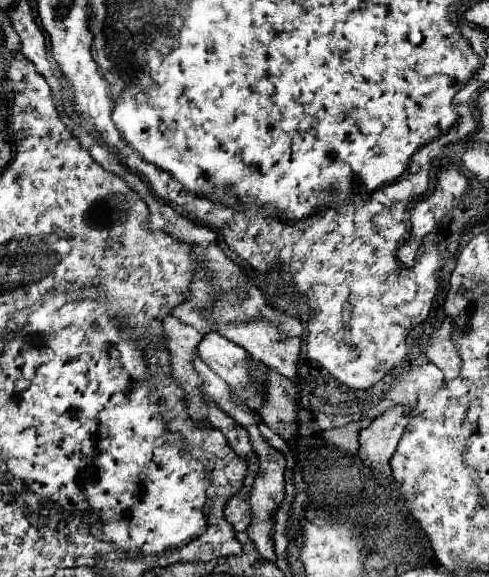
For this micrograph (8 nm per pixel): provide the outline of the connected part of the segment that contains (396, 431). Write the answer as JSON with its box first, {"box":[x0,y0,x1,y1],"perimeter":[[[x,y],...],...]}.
{"box":[360,404,410,470],"perimeter":[[[400,404],[374,418],[368,428],[360,430],[360,458],[374,470],[384,470],[402,438],[408,420],[410,416]]]}

